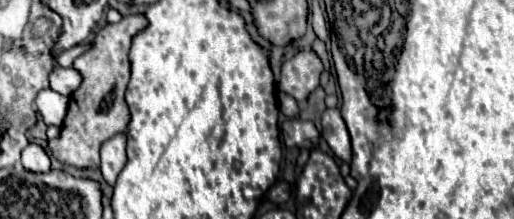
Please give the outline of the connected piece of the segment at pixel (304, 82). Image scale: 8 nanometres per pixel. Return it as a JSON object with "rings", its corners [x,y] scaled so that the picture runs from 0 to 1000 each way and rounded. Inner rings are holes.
{"rings":[[[584,228],[549,292],[541,411],[564,429],[576,466],[595,457],[615,411],[626,320],[628,292],[611,228]]]}

